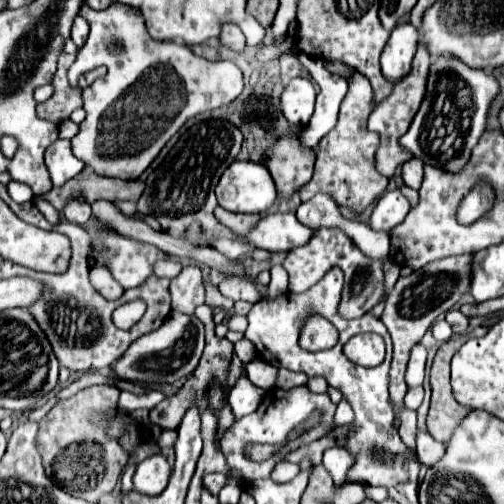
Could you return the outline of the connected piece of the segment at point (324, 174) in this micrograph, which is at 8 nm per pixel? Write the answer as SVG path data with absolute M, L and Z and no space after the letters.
M353 74L349 78L349 92L341 102L339 120L335 128L325 134L315 148L315 172L313 178L299 188L299 196L303 202L311 200L315 194L329 194L341 206L349 206L355 212L367 208L377 196L381 196L387 188L387 178L375 170L375 150L379 144L379 136L367 130L367 118L373 112L373 88L363 78L363 74Z

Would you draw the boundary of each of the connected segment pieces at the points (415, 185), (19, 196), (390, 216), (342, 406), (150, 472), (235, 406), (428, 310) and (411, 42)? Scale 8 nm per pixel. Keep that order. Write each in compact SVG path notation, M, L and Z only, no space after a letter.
M417 158L405 162L403 164L403 182L405 182L405 186L409 186L413 190L419 190L421 180L423 180L423 164Z
M9 182L9 184L7 184L7 190L9 190L9 196L11 196L15 202L19 202L19 204L29 202L29 200L33 198L31 188L29 188L29 186L23 186L23 184L17 184L17 182Z
M399 188L393 192L385 192L379 198L379 202L371 214L369 226L373 230L387 230L389 232L405 220L407 212L409 212L409 200L401 194Z
M344 398L337 405L336 413L334 416L334 426L332 430L350 424L354 420L354 413L350 404Z
M153 454L137 466L137 470L133 474L133 488L141 494L157 496L165 490L165 486L169 482L169 474L171 474L171 468L169 468L165 456Z
M239 378L235 388L227 396L227 404L231 406L235 420L241 420L243 416L255 412L263 400L263 394L265 394L263 388L251 384L247 378Z
M471 256L445 258L439 262L429 262L427 266L415 270L411 276L399 278L395 288L385 298L385 310L381 314L381 322L387 326L391 340L393 340L393 360L391 360L391 372L389 372L389 404L393 408L397 408L399 436L411 448L415 448L417 412L405 408L405 404L403 404L405 394L399 394L401 378L405 382L405 368L407 368L407 360L409 360L409 350L413 344L417 344L423 338L423 334L435 322L435 318L449 312L457 304L461 294L465 294L469 290L469 278L471 278Z
M403 22L395 26L391 38L381 54L381 70L387 82L399 84L411 72L411 60L417 50L417 30Z

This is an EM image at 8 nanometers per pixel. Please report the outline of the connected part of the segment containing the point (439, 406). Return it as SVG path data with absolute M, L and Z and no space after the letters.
M475 328L469 334L455 336L455 338L447 340L435 354L435 360L431 366L433 396L431 396L429 416L427 416L427 430L435 440L439 440L443 444L447 442L447 438L451 438L451 430L455 430L455 426L461 422L461 418L465 418L465 414L469 414L469 408L459 406L451 394L449 362L463 342L467 342L469 338L475 338L475 336L483 336L485 332L487 332L485 328Z

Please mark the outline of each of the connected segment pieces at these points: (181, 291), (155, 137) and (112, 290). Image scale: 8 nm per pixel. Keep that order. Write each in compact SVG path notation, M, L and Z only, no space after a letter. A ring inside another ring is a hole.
M187 266L169 286L171 308L183 314L193 314L197 306L205 304L205 286L199 268Z
M111 4L105 10L94 10L83 5L79 14L89 22L91 32L69 68L69 84L77 88L79 76L97 66L107 66L107 74L81 90L87 116L79 124L79 134L71 140L71 146L73 154L99 176L137 180L189 118L231 104L243 90L243 72L237 64L225 60L209 62L183 44L155 42L147 34L139 10L131 6ZM113 40L123 42L123 54L113 56L107 52L107 44ZM133 126L137 130L127 130Z
M91 270L89 272L89 280L91 286L105 298L105 300L117 300L123 294L123 288L111 278L111 274L107 274L107 270Z

